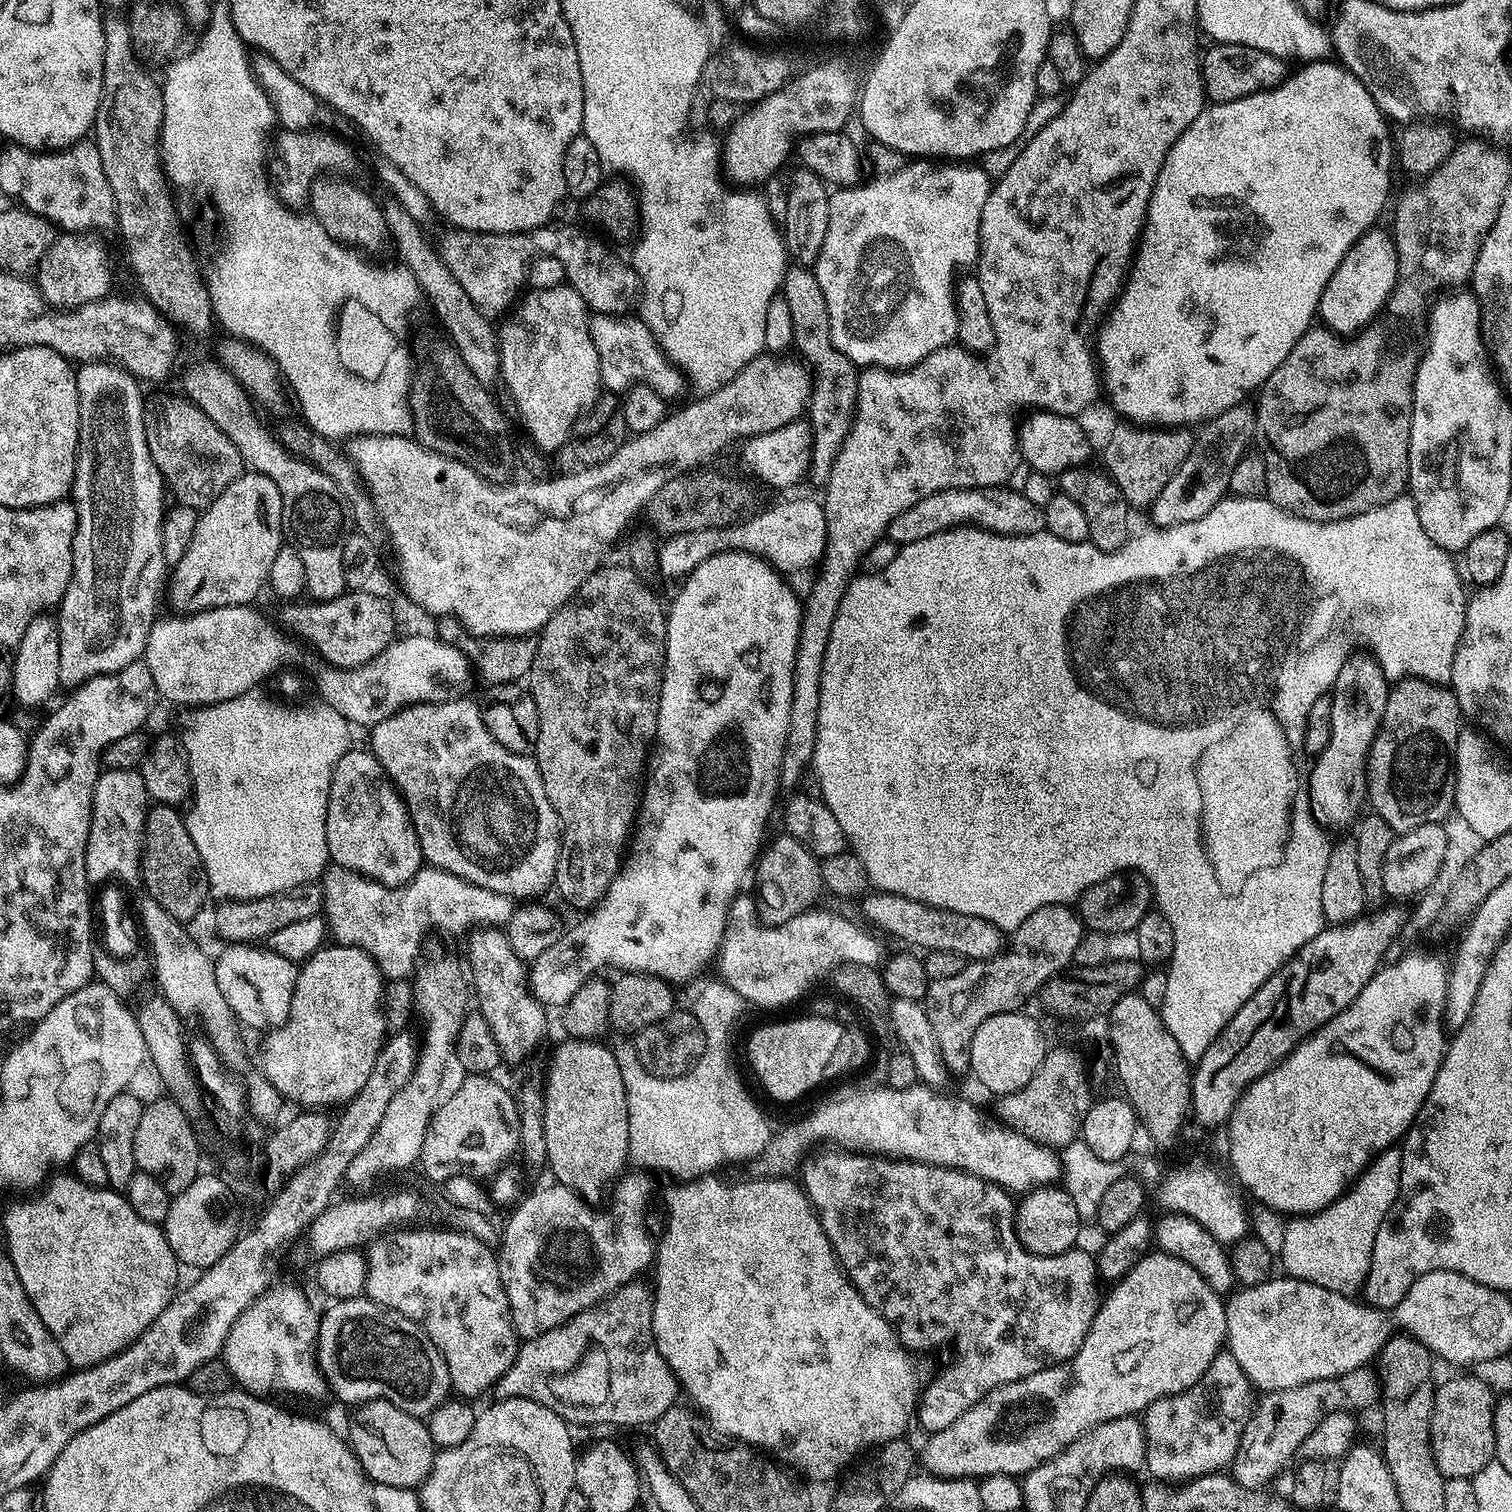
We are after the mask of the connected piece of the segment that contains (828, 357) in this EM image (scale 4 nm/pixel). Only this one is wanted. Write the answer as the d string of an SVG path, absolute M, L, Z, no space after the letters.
M792 266L785 271L784 282L781 284L781 295L789 307L790 318L793 319L792 339L795 351L799 351L800 357L809 369L812 382L812 390L809 396L809 402L806 409L806 418L811 426L811 460L809 463L809 481L812 480L820 486L825 485L830 476L830 470L833 469L834 462L837 460L838 451L844 445L845 438L852 428L853 418L855 416L857 402L857 382L859 380L859 371L852 363L852 360L846 358L844 354L833 346L833 338L830 334L829 310L826 307L825 295L822 294L822 288L818 285L816 275L804 266Z

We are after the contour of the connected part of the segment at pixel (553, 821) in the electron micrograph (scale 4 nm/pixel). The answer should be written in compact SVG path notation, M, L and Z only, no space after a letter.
M475 699L447 700L441 704L409 704L405 708L399 708L397 712L386 717L382 722L371 725L370 732L372 732L370 751L382 766L382 770L389 780L392 781L405 807L408 808L408 817L412 819L416 838L420 843L420 855L431 867L461 876L462 879L482 886L486 890L494 890L503 896L510 896L516 902L524 902L529 898L540 898L538 896L542 895L547 888L553 887L562 831L558 814L554 810L554 806L550 806L550 798L546 798L546 786L542 782L535 759L531 755L523 756L506 750L506 746L502 746L502 742L498 742L494 738L494 734L490 734L490 730L486 730L486 722L482 722L480 717L480 705Z

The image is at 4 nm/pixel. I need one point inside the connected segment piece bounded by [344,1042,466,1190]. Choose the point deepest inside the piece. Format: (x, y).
(397, 1143)

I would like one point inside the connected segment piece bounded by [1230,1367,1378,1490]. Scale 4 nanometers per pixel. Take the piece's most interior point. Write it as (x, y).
(1280, 1421)

